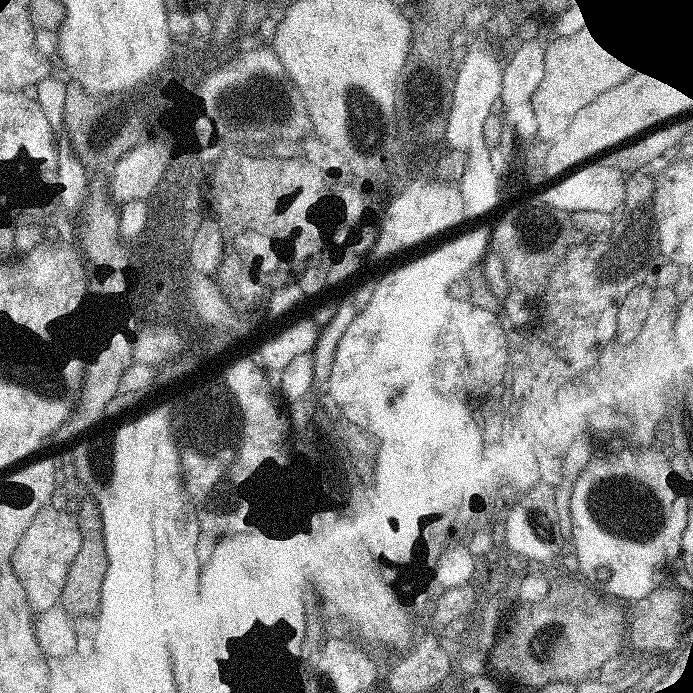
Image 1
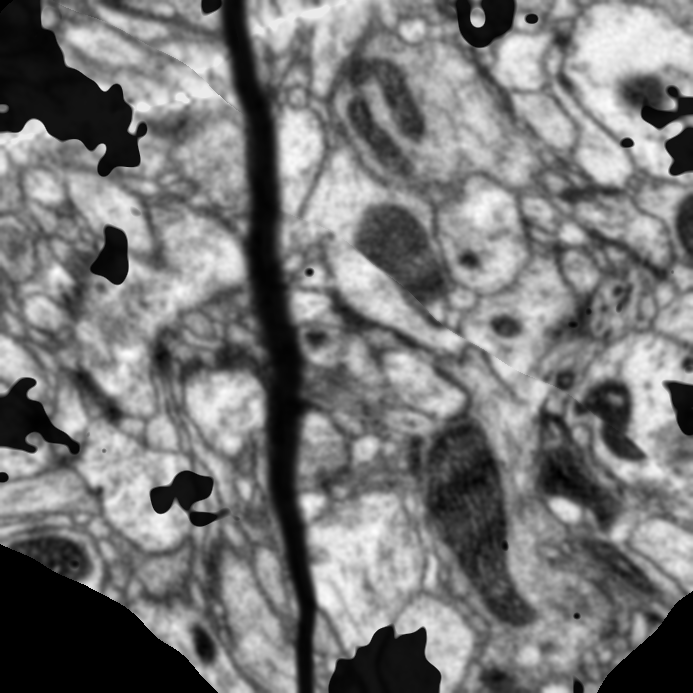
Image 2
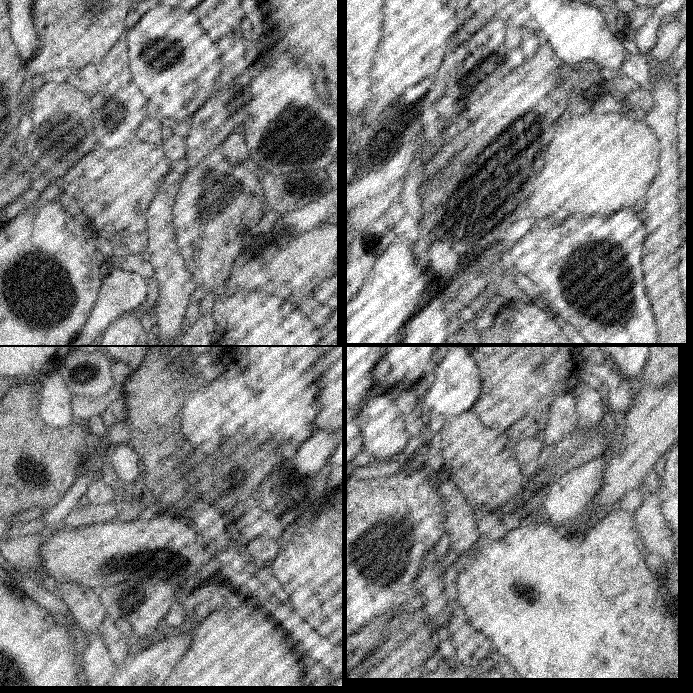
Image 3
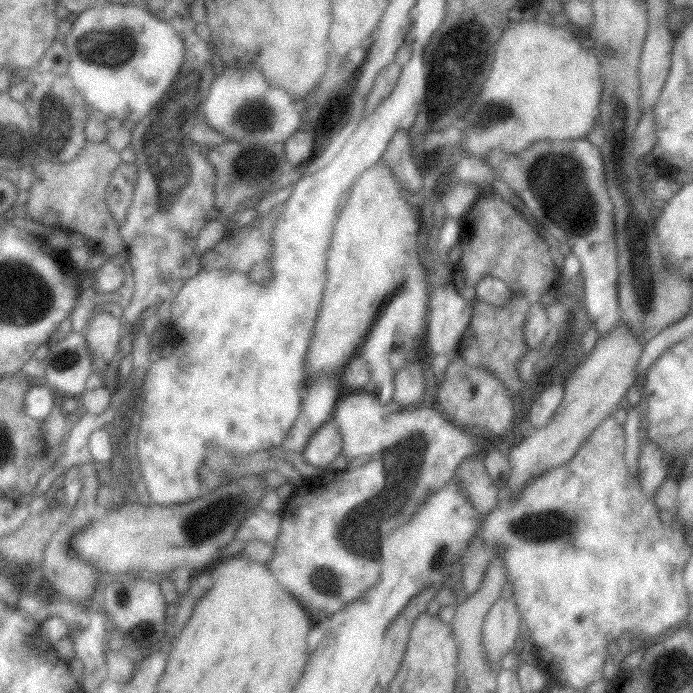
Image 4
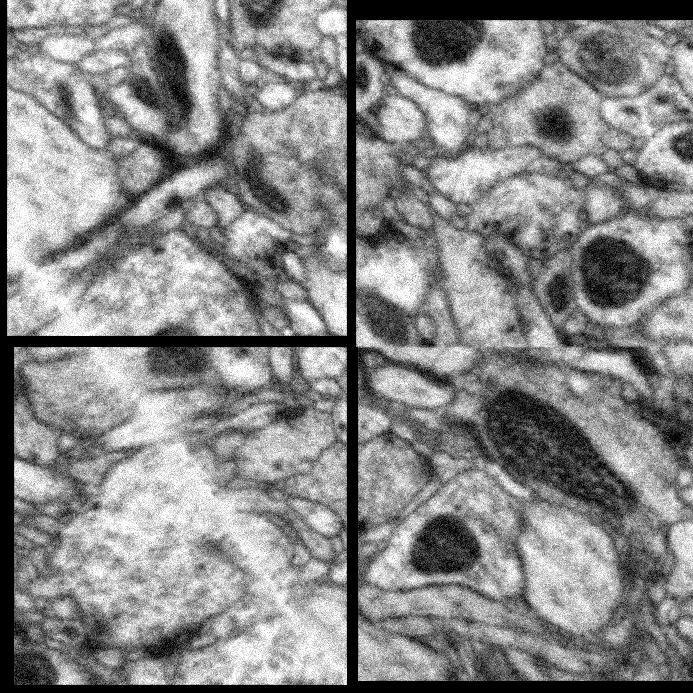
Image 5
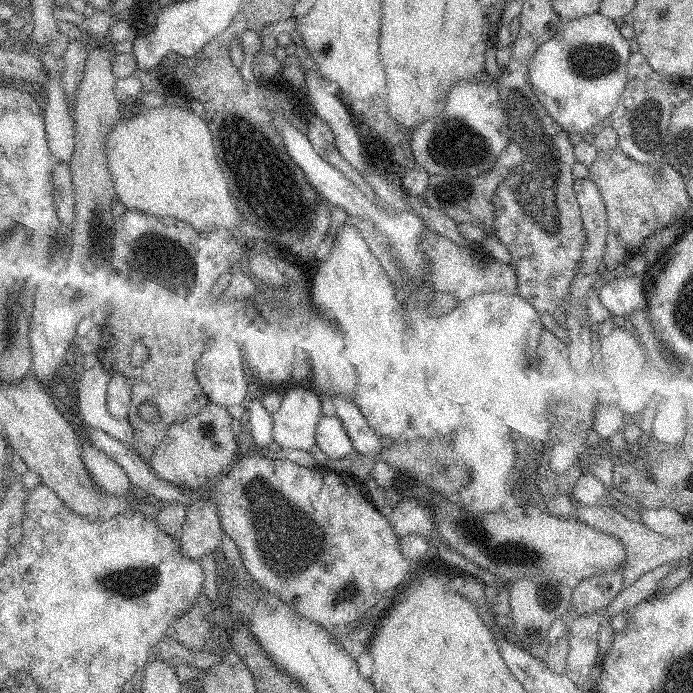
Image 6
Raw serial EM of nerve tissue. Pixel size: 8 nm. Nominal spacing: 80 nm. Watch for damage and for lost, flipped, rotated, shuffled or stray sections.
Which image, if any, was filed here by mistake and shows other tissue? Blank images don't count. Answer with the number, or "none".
none

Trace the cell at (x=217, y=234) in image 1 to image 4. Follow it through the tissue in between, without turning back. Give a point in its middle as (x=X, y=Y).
(x=537, y=327)

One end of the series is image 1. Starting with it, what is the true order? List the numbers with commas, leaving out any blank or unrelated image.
1, 4, 6, 3, 5, 2

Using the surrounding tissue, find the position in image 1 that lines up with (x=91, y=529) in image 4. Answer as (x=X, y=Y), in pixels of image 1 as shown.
(x=417, y=640)

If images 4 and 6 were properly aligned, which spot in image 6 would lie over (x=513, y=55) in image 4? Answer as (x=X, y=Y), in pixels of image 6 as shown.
(x=199, y=147)

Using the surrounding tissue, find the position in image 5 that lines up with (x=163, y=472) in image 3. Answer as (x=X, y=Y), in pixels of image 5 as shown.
(x=271, y=127)

